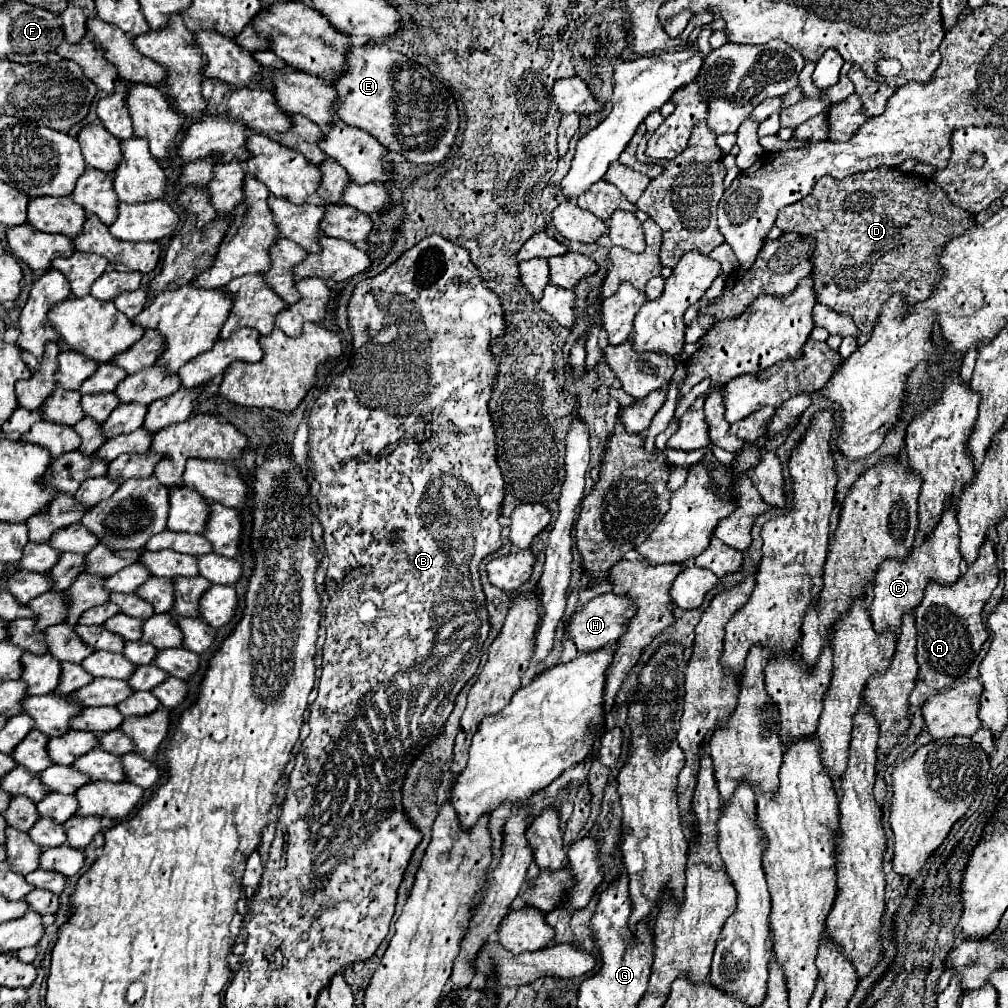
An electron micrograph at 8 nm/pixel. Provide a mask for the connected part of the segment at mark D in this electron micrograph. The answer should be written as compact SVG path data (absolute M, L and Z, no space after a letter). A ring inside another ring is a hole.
M876 167L844 179L824 177L816 183L808 197L784 207L776 219L776 227L780 227L784 233L806 235L816 241L812 255L816 301L854 319L860 331L858 345L864 345L870 339L874 323L888 297L901 295L908 305L914 305L931 295L942 275L938 259L944 245L974 225L974 215L952 205L948 195L944 195L944 189L932 179L914 173L900 173L892 167Z

